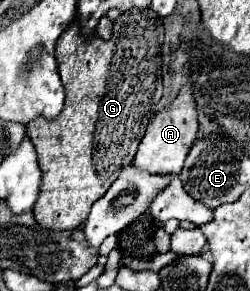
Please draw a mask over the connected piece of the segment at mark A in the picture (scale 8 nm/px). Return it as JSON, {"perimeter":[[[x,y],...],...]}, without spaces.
{"perimeter":[[[186,85],[176,101],[172,101],[170,105],[166,105],[160,113],[156,113],[146,129],[146,135],[138,147],[134,165],[138,169],[146,169],[152,173],[162,173],[162,175],[170,175],[170,173],[180,173],[184,159],[190,151],[190,147],[194,145],[196,139],[196,131],[198,131],[198,111],[196,111],[196,101],[192,95],[192,89]]]}

